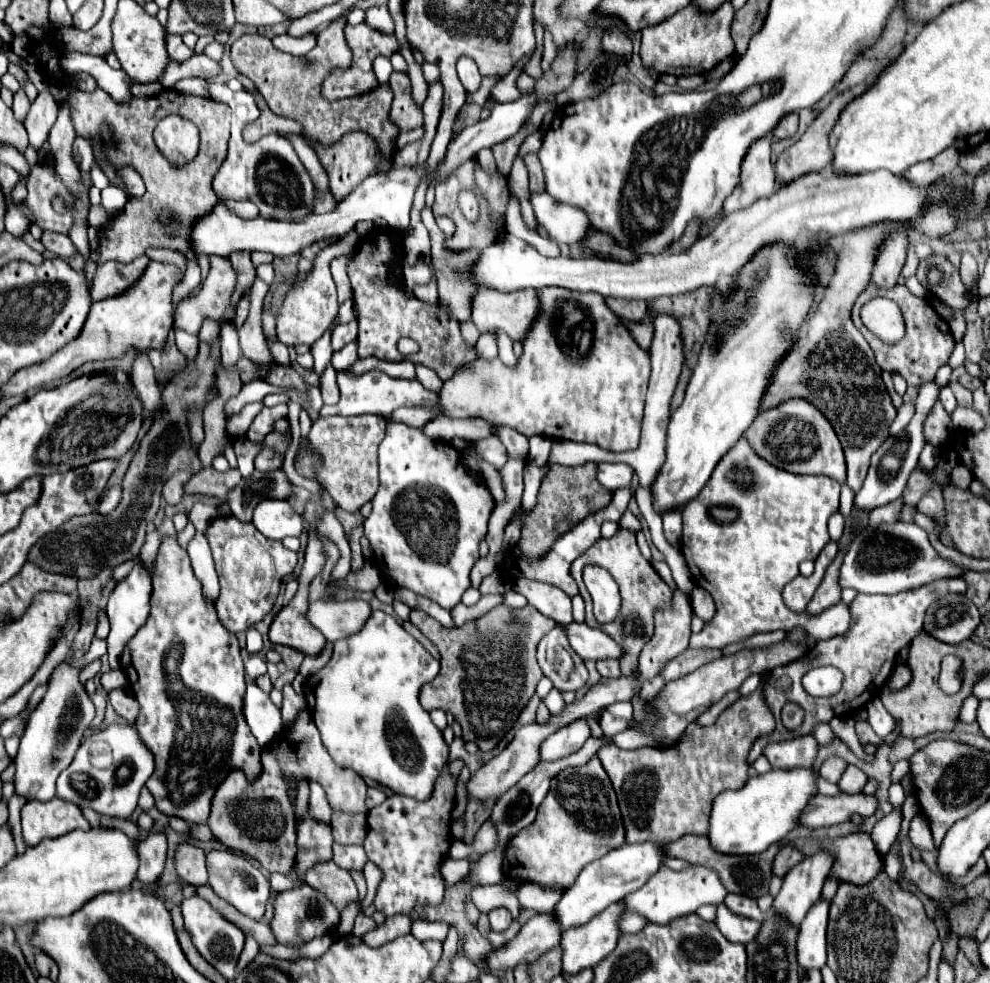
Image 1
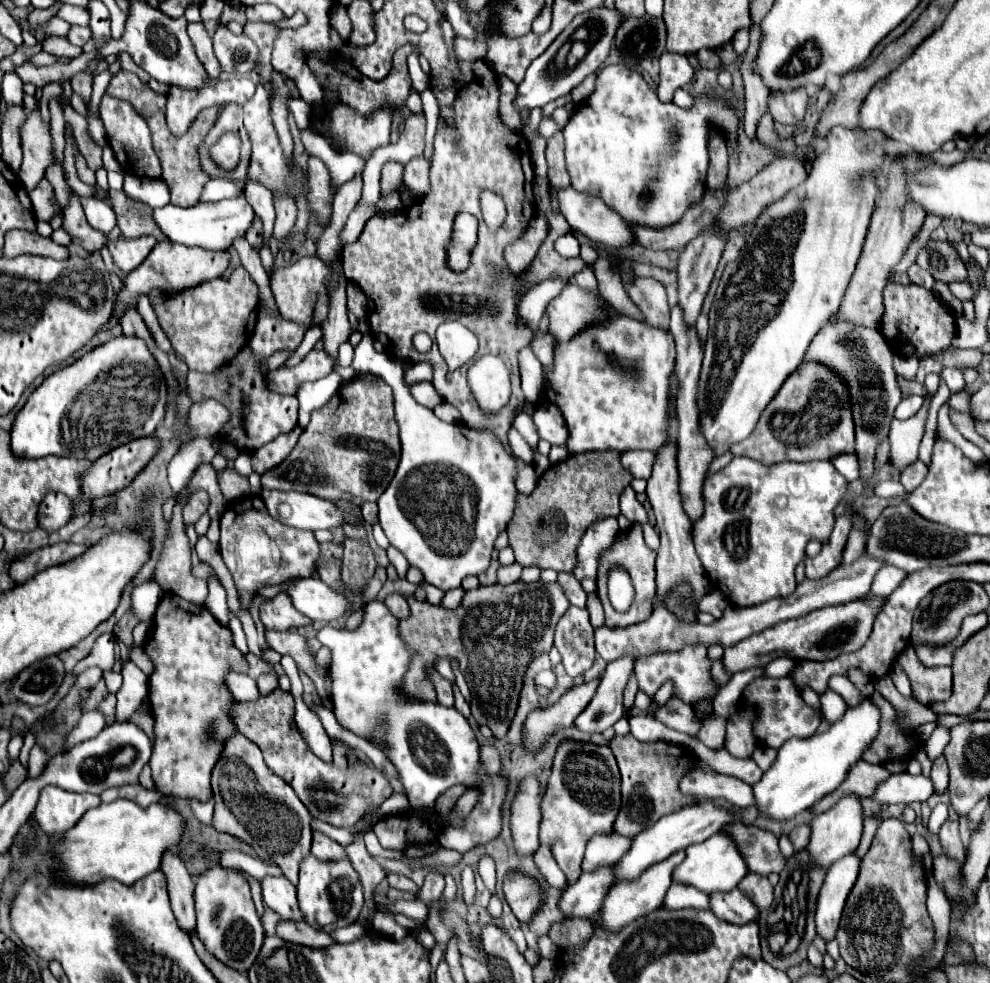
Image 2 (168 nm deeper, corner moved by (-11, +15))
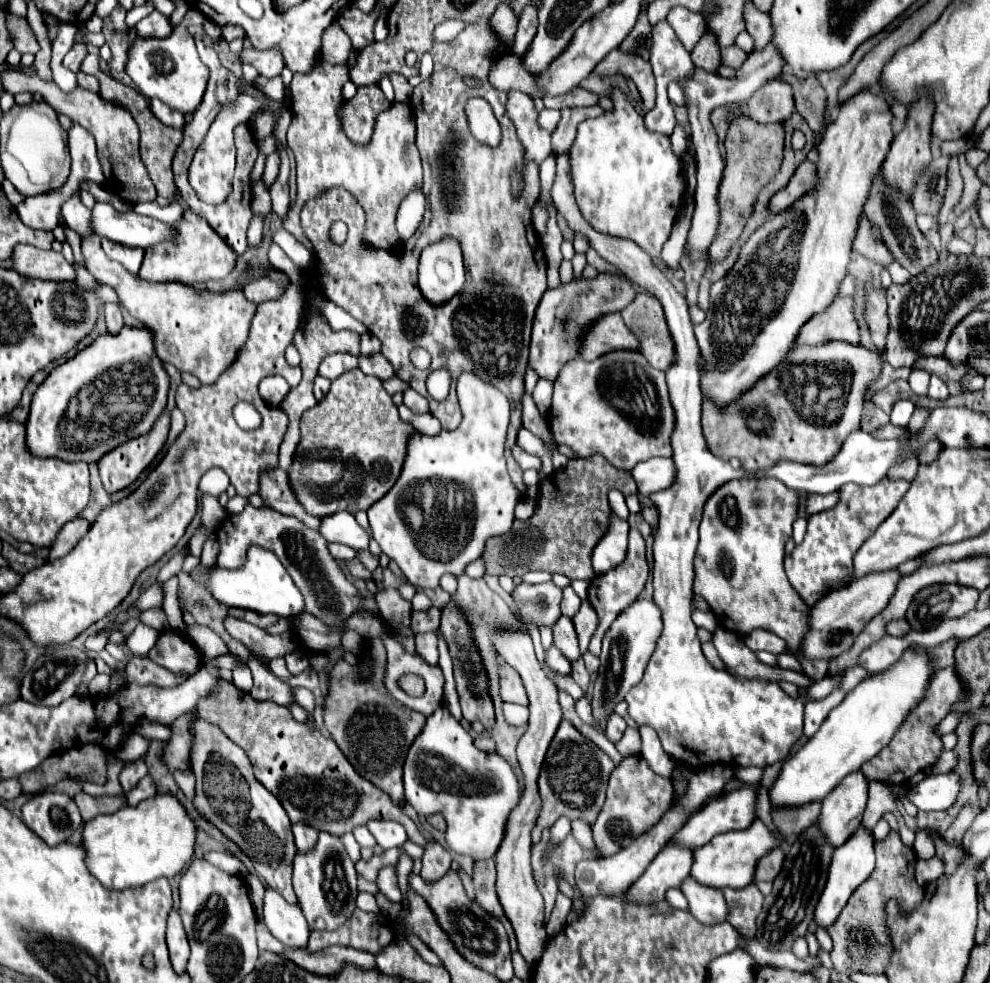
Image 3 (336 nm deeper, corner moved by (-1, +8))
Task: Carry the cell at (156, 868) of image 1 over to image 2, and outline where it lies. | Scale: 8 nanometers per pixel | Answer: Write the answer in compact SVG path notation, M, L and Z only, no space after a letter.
M166 852L160 870L166 876L166 884L168 884L168 894L170 894L170 904L174 910L174 916L178 920L178 926L186 932L192 932L192 928L196 926L196 916L194 916L194 900L192 900L192 892L194 892L194 882L184 866L184 862L180 860L178 854L174 852Z

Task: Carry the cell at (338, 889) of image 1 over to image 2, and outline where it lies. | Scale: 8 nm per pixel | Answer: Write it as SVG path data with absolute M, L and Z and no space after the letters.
M314 832L314 840L312 840L312 856L316 856L318 860L342 860L346 858L346 850L342 844L338 844L336 840L320 834L320 832Z

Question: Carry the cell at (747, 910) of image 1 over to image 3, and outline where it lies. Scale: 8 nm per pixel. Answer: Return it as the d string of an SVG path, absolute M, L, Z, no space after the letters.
M752 883L744 889L724 889L724 899L728 905L728 917L726 921L744 937L754 939L756 937L756 917L762 909L762 893Z

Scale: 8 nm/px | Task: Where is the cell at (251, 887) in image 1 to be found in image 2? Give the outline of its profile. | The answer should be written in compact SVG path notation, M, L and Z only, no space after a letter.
M264 876L260 880L264 904L280 914L284 920L302 920L296 900L296 888L286 876Z

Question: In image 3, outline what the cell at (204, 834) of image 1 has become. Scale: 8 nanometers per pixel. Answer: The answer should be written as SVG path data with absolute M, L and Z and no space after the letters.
M188 769L188 771L174 771L174 779L176 779L178 787L184 791L184 795L188 799L192 799L194 797L194 773L192 773L192 769Z

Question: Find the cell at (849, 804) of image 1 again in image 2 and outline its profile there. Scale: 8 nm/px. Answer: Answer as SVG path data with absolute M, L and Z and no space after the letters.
M902 772L892 774L888 780L880 782L872 794L872 800L880 804L912 804L912 802L924 802L932 794L934 788L930 778Z

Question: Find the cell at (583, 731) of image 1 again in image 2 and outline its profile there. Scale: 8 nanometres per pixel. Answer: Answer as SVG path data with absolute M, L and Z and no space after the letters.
M618 658L608 664L598 692L590 700L588 708L574 720L574 726L582 732L594 734L610 728L616 720L624 716L622 692L628 682L628 676L634 668L634 658Z

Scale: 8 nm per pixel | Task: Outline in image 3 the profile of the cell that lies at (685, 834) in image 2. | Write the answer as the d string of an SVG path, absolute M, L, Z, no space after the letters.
M742 785L730 793L724 793L720 799L714 799L714 803L708 803L706 807L702 807L702 811L694 813L690 821L672 837L672 841L686 847L702 847L714 835L726 831L742 831L750 827L750 823L756 819L756 803L758 803L758 789L754 785Z

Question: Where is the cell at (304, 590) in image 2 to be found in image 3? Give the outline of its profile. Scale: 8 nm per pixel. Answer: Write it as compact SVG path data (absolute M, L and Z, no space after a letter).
M252 545L246 553L246 563L238 569L222 569L218 565L212 565L208 569L208 579L204 581L204 589L218 601L228 607L240 607L258 611L262 615L272 613L278 617L290 617L302 611L304 599L300 591L296 589L294 581L278 561L278 557L258 545Z

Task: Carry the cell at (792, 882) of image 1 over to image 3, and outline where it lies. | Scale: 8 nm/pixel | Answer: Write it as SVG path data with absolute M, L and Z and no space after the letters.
M854 771L838 783L834 791L822 801L818 825L826 841L834 847L842 845L860 825L868 801L868 779Z

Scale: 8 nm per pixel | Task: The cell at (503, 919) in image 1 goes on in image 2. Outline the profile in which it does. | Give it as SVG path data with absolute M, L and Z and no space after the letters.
M522 874L504 880L504 896L520 922L528 922L542 902L540 886Z

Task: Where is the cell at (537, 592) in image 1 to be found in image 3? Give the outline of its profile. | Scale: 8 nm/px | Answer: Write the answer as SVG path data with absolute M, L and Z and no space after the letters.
M572 587L564 589L564 597L562 597L562 615L566 617L574 617L580 609L580 597L574 593Z

